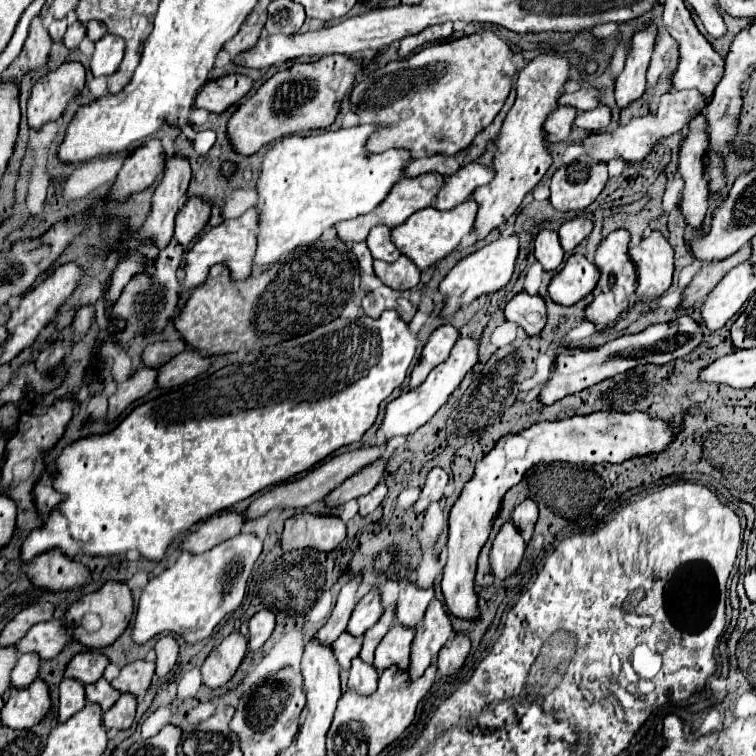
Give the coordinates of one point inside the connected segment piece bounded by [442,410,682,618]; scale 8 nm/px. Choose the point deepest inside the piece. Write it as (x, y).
(613, 437)

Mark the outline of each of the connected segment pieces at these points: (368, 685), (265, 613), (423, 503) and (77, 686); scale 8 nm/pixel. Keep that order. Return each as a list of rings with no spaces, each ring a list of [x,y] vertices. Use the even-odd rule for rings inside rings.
[[[360,658],[352,660],[348,688],[356,688],[360,694],[372,694],[378,686],[378,670]]]
[[[260,610],[258,614],[254,614],[250,618],[250,626],[248,626],[248,650],[258,650],[260,646],[264,646],[264,642],[270,638],[272,630],[276,626],[276,618],[270,610]]]
[[[442,468],[430,470],[430,474],[428,474],[428,478],[426,478],[426,484],[424,484],[424,490],[422,490],[418,502],[414,504],[414,512],[420,514],[420,512],[424,512],[432,502],[438,502],[438,500],[444,496],[446,484],[448,484],[448,474],[446,474]]]
[[[64,678],[60,682],[60,706],[58,706],[58,722],[66,722],[70,716],[80,712],[86,706],[84,700],[84,684],[78,680]]]

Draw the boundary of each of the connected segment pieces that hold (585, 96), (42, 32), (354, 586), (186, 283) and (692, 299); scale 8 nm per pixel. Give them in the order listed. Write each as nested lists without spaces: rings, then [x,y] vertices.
[[[592,86],[580,88],[572,94],[560,96],[558,106],[572,106],[572,108],[576,108],[576,112],[586,112],[586,110],[592,110],[592,108],[598,106],[598,96],[600,96],[600,92]]]
[[[34,16],[30,22],[30,30],[28,30],[24,48],[18,54],[18,58],[2,72],[2,82],[8,82],[8,80],[20,82],[20,76],[24,72],[28,72],[32,68],[40,68],[40,64],[46,64],[50,46],[52,46],[52,40],[48,36],[48,30],[42,28],[40,16]]]
[[[362,572],[342,586],[330,618],[326,620],[326,624],[316,634],[316,638],[322,644],[332,644],[346,630],[346,624],[348,624],[348,620],[356,608],[356,590],[360,588],[360,584],[362,584]]]
[[[250,208],[240,218],[224,220],[220,226],[208,230],[196,240],[196,244],[186,254],[184,278],[180,282],[180,290],[186,292],[186,290],[194,290],[196,286],[200,286],[206,280],[206,274],[214,264],[226,264],[232,280],[246,280],[252,272],[254,252],[256,252],[256,208]]]
[[[748,244],[736,252],[736,256],[730,256],[728,260],[720,260],[716,264],[704,264],[698,274],[692,278],[692,282],[684,288],[684,298],[680,302],[680,308],[690,308],[704,300],[704,296],[740,262],[748,258]]]

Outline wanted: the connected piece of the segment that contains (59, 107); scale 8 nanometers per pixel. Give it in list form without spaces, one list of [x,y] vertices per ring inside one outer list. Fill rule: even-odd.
[[[64,62],[44,80],[38,80],[28,100],[30,128],[42,128],[44,122],[58,120],[68,102],[84,90],[84,74],[80,62]]]

